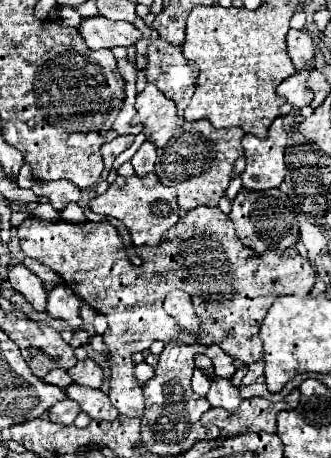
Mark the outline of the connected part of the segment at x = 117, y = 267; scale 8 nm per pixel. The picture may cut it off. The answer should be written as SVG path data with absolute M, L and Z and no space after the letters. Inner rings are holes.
M195 207L191 209L181 221L163 235L163 241L157 247L137 247L137 255L143 259L141 267L131 265L131 259L127 257L125 243L115 227L109 223L89 223L93 225L93 231L83 231L79 223L67 223L67 221L41 221L37 217L27 217L17 227L17 237L21 251L27 257L39 259L41 263L75 263L75 269L93 269L93 275L81 277L81 299L89 303L97 313L107 317L107 331L103 335L103 341L111 349L111 393L109 399L117 407L117 411L125 417L141 417L143 415L143 391L137 391L137 379L133 373L133 353L145 351L151 347L153 341L163 343L203 343L207 345L219 345L227 355L239 359L245 365L251 365L263 357L263 345L259 339L259 330L271 303L279 295L309 295L315 283L315 271L307 259L303 259L297 249L289 249L285 253L279 251L267 251L263 257L255 257L251 249L243 247L239 237L235 235L233 223L229 215L221 213L219 207ZM215 283L223 283L223 291L215 287ZM171 289L183 289L191 295L193 307L197 317L203 325L203 335L189 335L187 331L179 329L173 319L163 309L163 299Z

